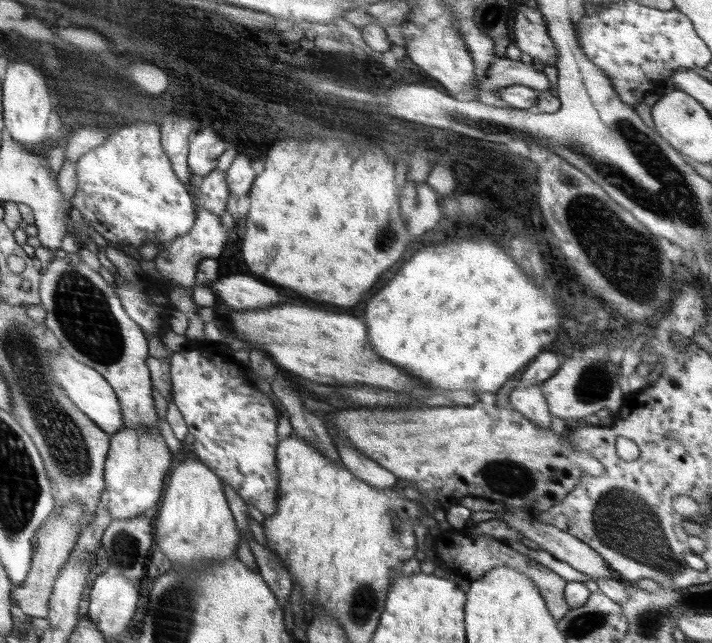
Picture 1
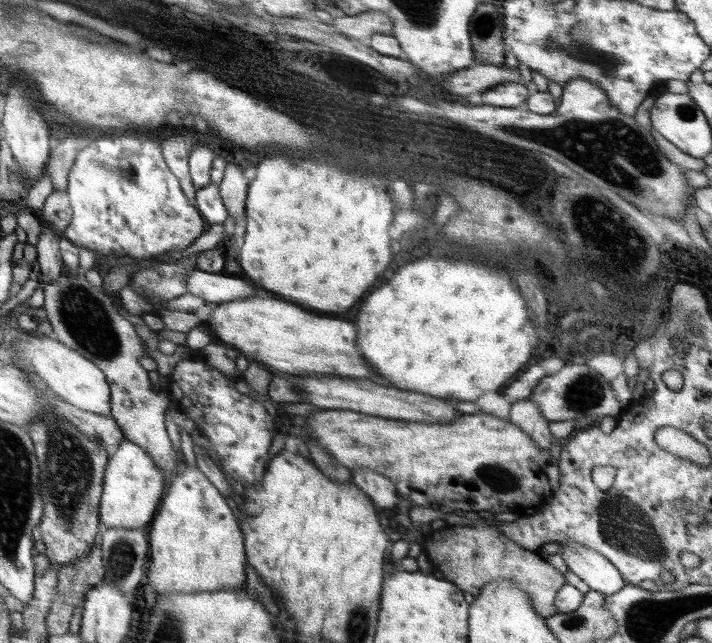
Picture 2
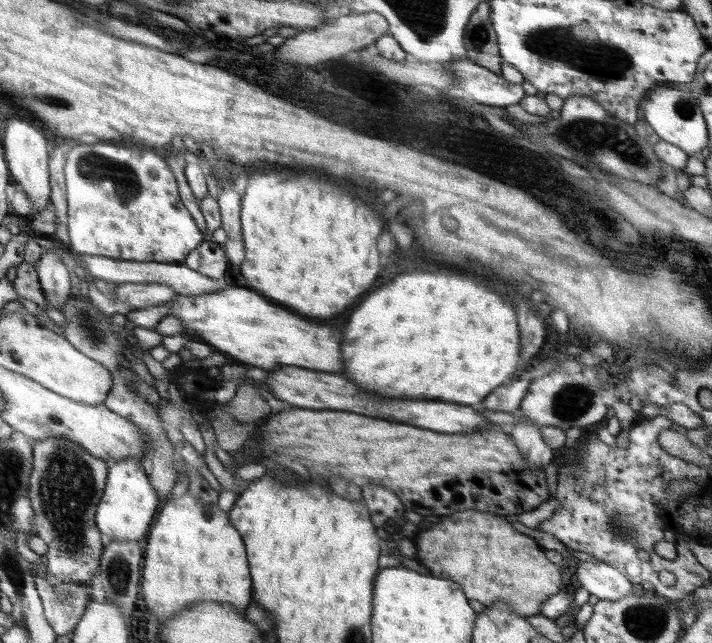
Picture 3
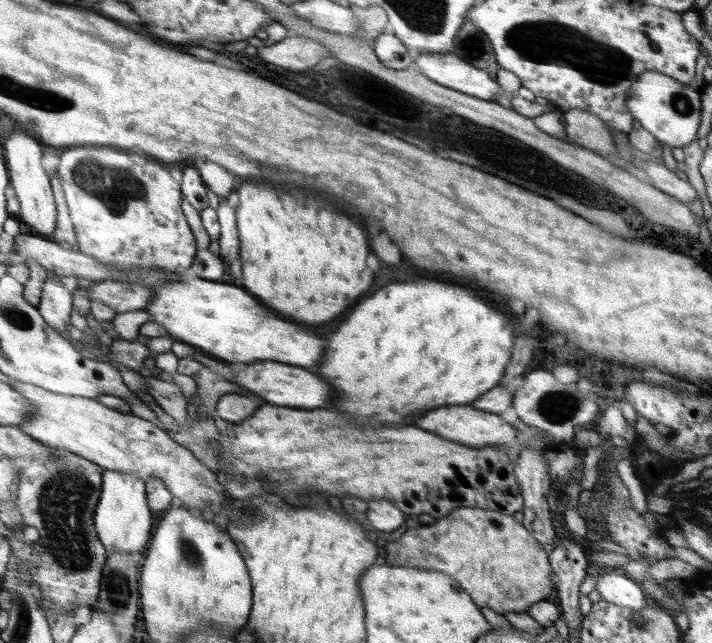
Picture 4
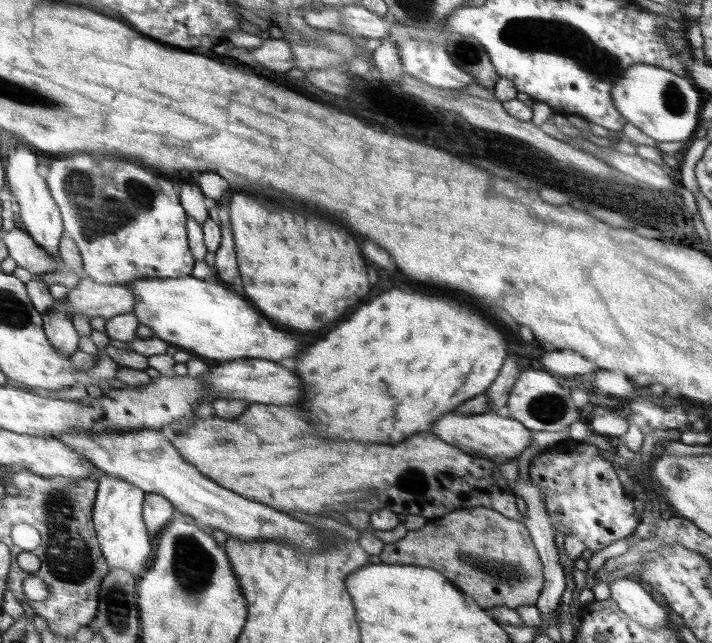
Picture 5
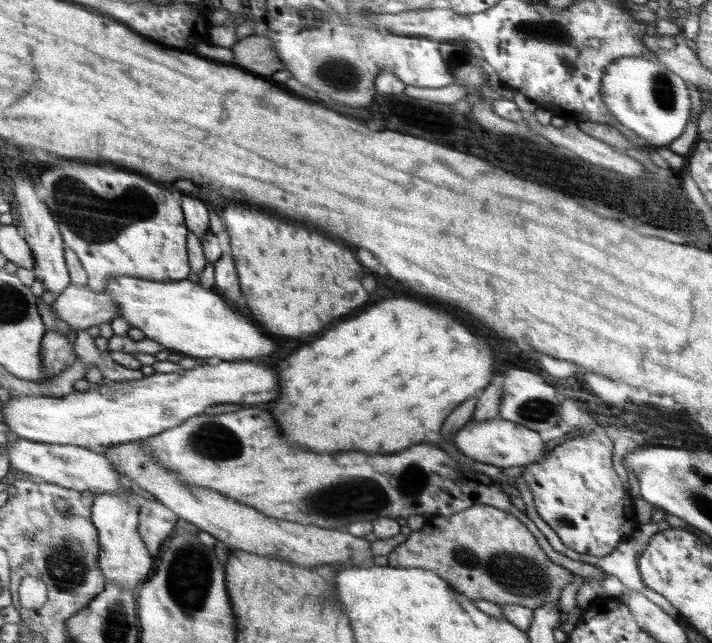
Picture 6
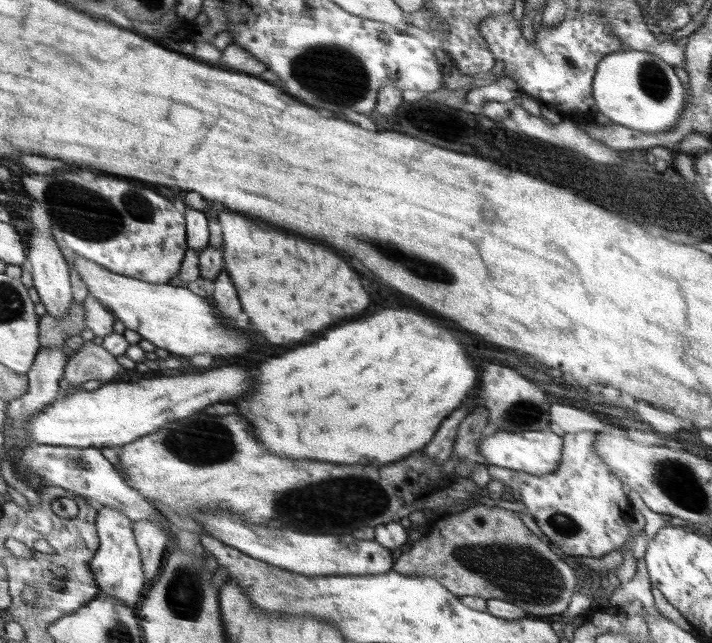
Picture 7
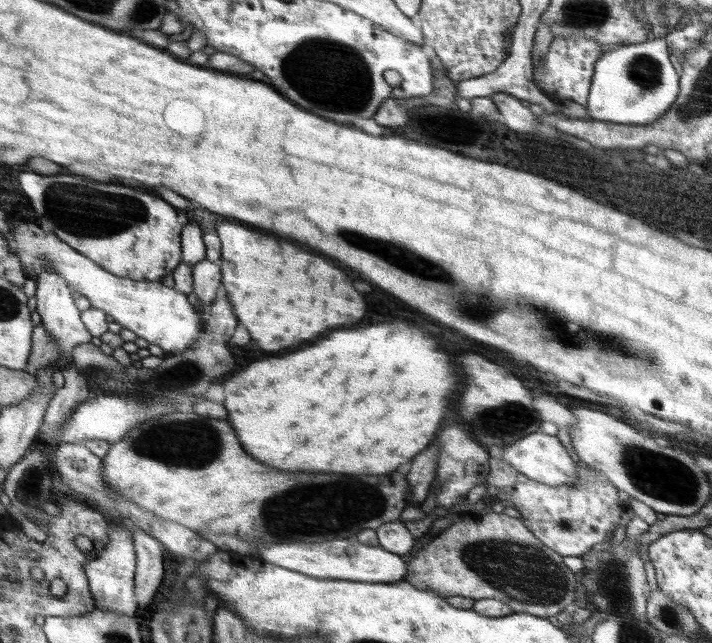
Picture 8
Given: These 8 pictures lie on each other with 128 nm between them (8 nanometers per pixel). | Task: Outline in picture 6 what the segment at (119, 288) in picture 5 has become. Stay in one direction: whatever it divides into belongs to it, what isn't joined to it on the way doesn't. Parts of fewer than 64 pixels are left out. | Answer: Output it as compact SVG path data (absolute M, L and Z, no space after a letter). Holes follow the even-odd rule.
M70 285L70 289L52 304L59 318L65 320L77 334L92 326L109 323L120 316L119 306L103 291L98 294L88 286Z

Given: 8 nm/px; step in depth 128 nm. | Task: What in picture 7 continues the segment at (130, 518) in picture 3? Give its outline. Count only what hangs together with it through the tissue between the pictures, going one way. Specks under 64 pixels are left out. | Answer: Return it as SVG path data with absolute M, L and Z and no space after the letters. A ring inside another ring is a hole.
M99 506L101 514L97 523L101 532L102 546L92 560L91 568L101 592L115 596L118 600L122 600L123 604L134 609L144 588L144 571L137 542L134 542L133 521L125 513L109 506Z

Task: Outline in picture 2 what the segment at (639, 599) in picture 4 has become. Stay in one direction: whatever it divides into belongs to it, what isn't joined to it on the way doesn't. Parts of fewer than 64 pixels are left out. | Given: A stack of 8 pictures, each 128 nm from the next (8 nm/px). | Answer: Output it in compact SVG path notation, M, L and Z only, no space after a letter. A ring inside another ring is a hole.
M574 540L555 543L563 546L558 554L572 572L589 585L591 591L612 595L625 587L620 569L602 553Z

